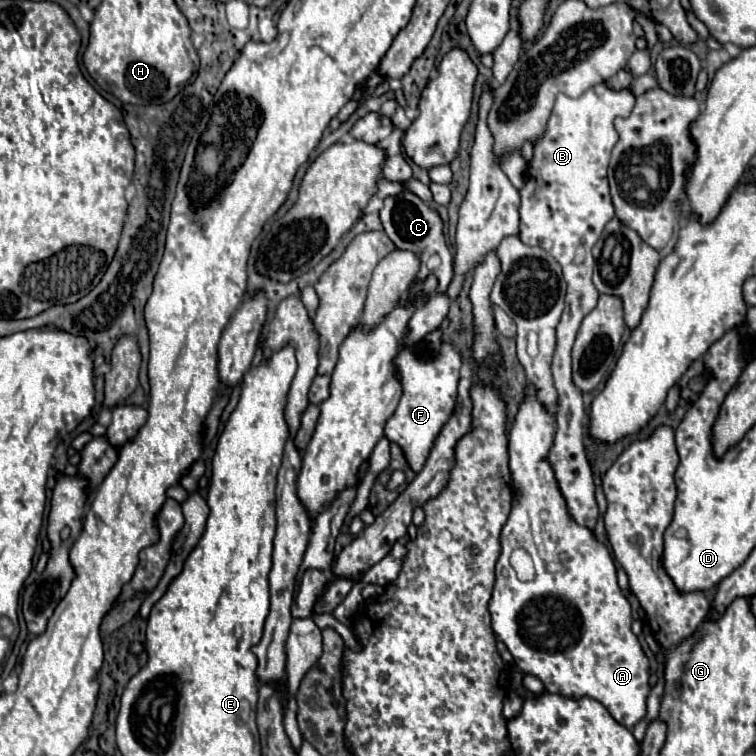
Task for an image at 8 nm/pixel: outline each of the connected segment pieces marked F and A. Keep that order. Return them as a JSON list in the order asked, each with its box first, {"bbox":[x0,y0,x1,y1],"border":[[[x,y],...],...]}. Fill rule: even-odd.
[{"bbox":[384,345,462,473],"border":[[[442,345],[442,349],[428,359],[420,359],[412,349],[402,349],[394,363],[398,365],[398,375],[402,377],[402,397],[394,415],[386,423],[384,435],[388,441],[400,445],[410,469],[418,473],[424,467],[440,429],[450,419],[454,409],[462,359],[452,345]]]},{"bbox":[488,385,650,729],"border":[[[528,385],[526,399],[520,405],[508,441],[510,473],[518,497],[512,501],[510,517],[500,535],[502,553],[496,563],[494,591],[488,603],[492,629],[512,653],[516,667],[522,673],[536,675],[548,693],[558,693],[564,697],[594,697],[620,725],[632,729],[646,715],[646,697],[650,693],[650,661],[644,655],[638,637],[630,629],[632,609],[618,587],[616,567],[610,551],[594,537],[590,529],[580,527],[570,517],[566,501],[562,493],[558,493],[554,473],[550,465],[546,465],[546,453],[554,441],[554,429],[556,419],[536,399],[534,387]],[[514,549],[524,549],[532,557],[536,569],[534,581],[524,583],[516,577],[516,571],[510,565],[510,555]]]}]

